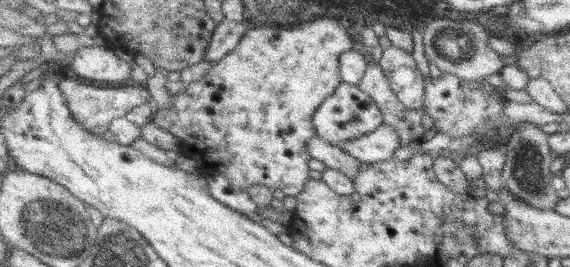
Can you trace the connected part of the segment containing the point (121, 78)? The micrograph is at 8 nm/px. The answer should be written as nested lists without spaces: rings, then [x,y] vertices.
[[[80,47],[71,55],[71,68],[80,77],[97,81],[126,82],[132,78],[134,65],[106,47]]]

